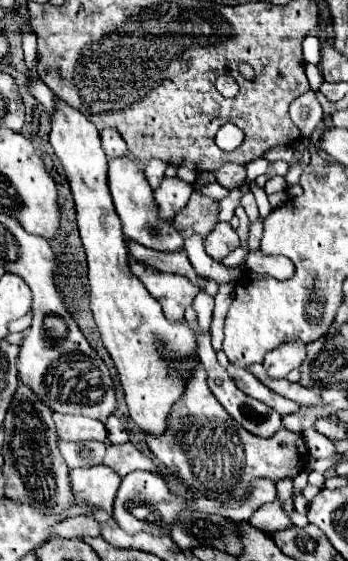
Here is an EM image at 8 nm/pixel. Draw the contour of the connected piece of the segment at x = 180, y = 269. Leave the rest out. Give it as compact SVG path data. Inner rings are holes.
M127 242L129 252L137 258L137 260L145 260L145 264L153 266L159 272L173 272L173 274L181 274L185 278L189 278L193 284L205 288L207 280L201 280L201 276L197 276L197 272L193 272L193 266L189 264L189 258L185 256L185 250L181 252L157 252L151 248L145 248L137 242Z

